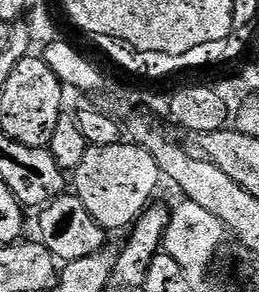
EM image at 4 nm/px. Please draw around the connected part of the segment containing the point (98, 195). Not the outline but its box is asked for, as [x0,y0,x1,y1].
[73,142,161,230]

